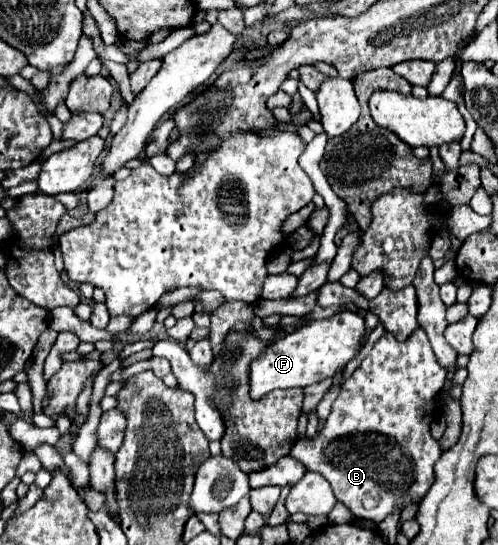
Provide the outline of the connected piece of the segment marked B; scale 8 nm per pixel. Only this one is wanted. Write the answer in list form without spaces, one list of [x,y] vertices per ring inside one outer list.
[[[421,328],[415,330],[405,342],[399,342],[391,332],[385,332],[385,334],[375,342],[371,354],[369,354],[369,356],[357,366],[357,370],[341,384],[341,392],[339,392],[337,400],[333,402],[331,414],[329,414],[329,418],[325,420],[323,428],[321,428],[321,430],[315,434],[315,438],[311,438],[311,440],[309,440],[309,438],[299,438],[297,444],[291,448],[291,458],[299,460],[307,470],[321,472],[321,474],[329,480],[329,484],[331,484],[333,494],[337,496],[337,500],[343,502],[343,504],[353,512],[355,518],[371,520],[371,522],[379,524],[379,522],[383,522],[389,514],[393,514],[395,510],[403,510],[403,508],[407,508],[407,506],[411,506],[411,504],[419,504],[419,502],[423,500],[423,496],[427,494],[427,490],[431,488],[431,484],[435,482],[433,466],[435,466],[435,462],[437,462],[439,456],[441,456],[439,442],[429,434],[429,424],[431,424],[431,420],[435,418],[435,402],[433,402],[433,396],[437,396],[437,394],[441,392],[445,380],[447,380],[447,370],[443,370],[443,366],[439,366],[439,362],[437,362],[437,358],[435,358],[435,352],[431,350],[429,338],[427,338],[427,334],[425,334]]]

